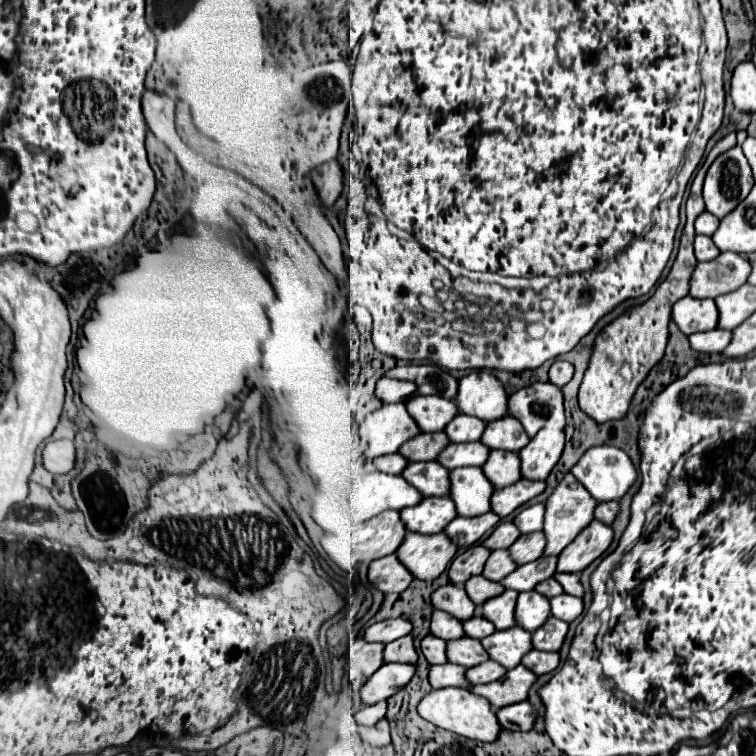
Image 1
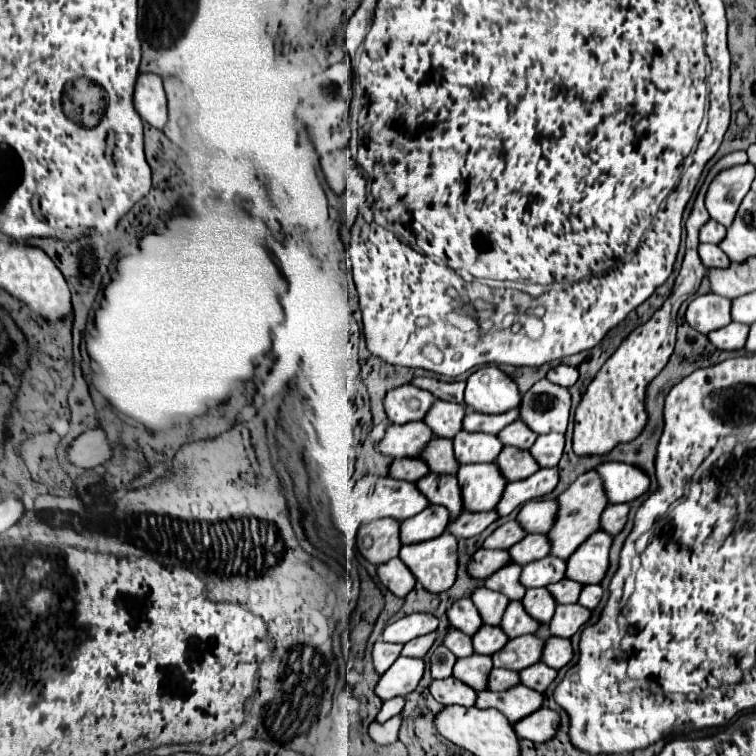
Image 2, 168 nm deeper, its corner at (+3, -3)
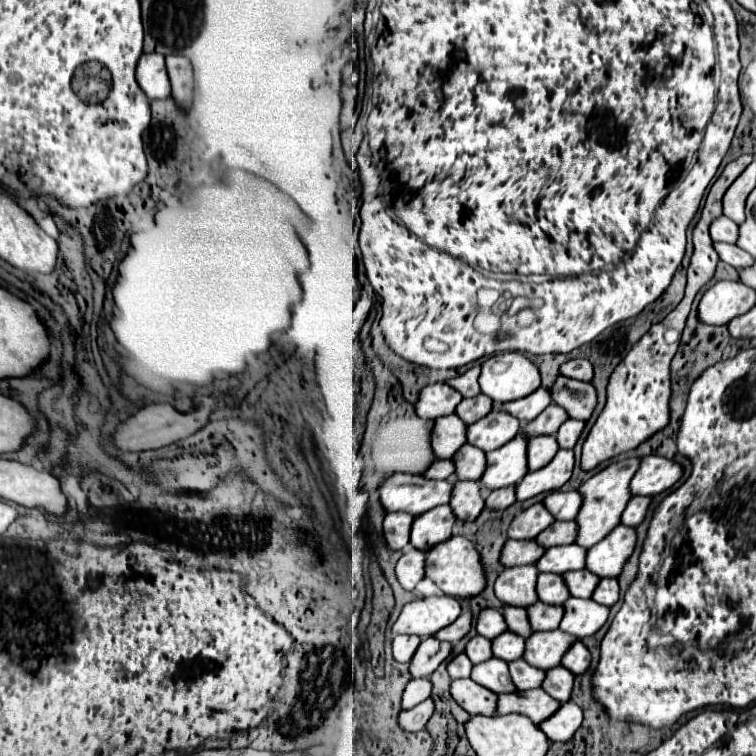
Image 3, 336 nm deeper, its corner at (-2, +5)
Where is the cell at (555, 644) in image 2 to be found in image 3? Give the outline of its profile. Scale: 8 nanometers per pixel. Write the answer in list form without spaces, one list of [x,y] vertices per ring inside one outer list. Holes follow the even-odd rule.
[[[576,642],[568,652],[566,656],[562,658],[562,666],[568,668],[572,674],[584,674],[588,670],[592,662],[592,656],[588,652],[588,648],[582,644],[582,642]]]

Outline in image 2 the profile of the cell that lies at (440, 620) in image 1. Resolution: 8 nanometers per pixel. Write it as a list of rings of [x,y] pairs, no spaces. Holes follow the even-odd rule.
[[[447,628],[447,634],[443,638],[443,644],[457,656],[457,658],[463,658],[463,656],[471,656],[473,654],[473,646],[471,646],[471,638],[465,636],[461,630],[455,630],[455,628]]]

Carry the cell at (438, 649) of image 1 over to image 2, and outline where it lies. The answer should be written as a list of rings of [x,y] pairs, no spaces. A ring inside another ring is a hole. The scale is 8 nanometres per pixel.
[[[437,646],[429,658],[429,666],[431,666],[431,676],[433,678],[449,678],[451,676],[451,668],[455,664],[455,656],[453,652],[449,652],[445,646]]]

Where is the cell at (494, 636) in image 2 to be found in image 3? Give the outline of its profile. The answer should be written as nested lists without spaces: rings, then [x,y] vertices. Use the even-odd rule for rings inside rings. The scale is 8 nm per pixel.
[[[504,632],[492,640],[492,650],[494,650],[494,656],[504,662],[520,660],[524,652],[524,638],[516,636],[514,632]]]

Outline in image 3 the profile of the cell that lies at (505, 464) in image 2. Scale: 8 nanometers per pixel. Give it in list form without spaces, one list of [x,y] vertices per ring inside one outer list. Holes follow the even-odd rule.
[[[532,436],[528,442],[528,468],[540,470],[544,468],[558,452],[558,442],[554,436]]]

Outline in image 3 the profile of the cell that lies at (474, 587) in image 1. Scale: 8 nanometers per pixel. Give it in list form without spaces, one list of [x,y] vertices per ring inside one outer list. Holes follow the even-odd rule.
[[[504,606],[504,618],[506,618],[506,624],[508,624],[508,630],[510,632],[516,632],[518,636],[532,636],[534,630],[530,628],[530,622],[528,622],[528,616],[526,616],[526,610],[524,608],[512,608],[512,606]]]

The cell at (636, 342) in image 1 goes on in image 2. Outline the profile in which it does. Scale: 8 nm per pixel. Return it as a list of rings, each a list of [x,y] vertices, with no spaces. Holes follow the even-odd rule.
[[[735,150],[731,154],[725,154],[711,170],[709,176],[691,208],[691,214],[685,222],[687,226],[687,242],[685,242],[685,258],[683,258],[683,266],[679,270],[679,276],[675,278],[673,284],[673,292],[671,296],[665,300],[665,304],[641,326],[637,326],[629,336],[625,336],[625,340],[619,344],[619,348],[613,352],[613,356],[603,364],[603,368],[597,372],[595,380],[589,384],[589,388],[585,390],[585,396],[581,396],[581,402],[575,410],[575,434],[573,434],[573,450],[575,454],[583,456],[583,454],[605,454],[609,452],[615,444],[619,442],[629,442],[637,436],[637,432],[641,432],[641,428],[645,426],[647,414],[645,414],[645,386],[663,370],[663,366],[667,364],[671,352],[673,352],[673,344],[675,344],[675,332],[677,332],[677,310],[679,306],[697,292],[703,276],[705,276],[705,266],[699,260],[697,254],[697,244],[699,244],[699,228],[709,220],[709,212],[705,210],[703,204],[703,194],[707,184],[711,182],[711,178],[729,166],[735,164],[743,164],[747,162],[747,154],[745,150]]]

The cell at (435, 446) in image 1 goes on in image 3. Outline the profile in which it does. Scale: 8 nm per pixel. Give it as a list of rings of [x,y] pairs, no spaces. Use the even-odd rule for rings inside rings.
[[[470,444],[462,446],[452,460],[456,464],[456,474],[460,480],[480,482],[482,472],[486,472],[486,454]]]

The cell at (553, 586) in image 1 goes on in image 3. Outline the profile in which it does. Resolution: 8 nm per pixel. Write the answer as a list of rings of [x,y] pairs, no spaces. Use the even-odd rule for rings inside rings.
[[[582,568],[582,570],[574,570],[574,572],[566,572],[564,580],[574,598],[590,598],[600,582],[600,576],[594,576],[590,570]]]

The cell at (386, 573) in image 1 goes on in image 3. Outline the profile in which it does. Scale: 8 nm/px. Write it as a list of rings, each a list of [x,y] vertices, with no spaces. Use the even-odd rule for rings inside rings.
[[[406,546],[404,554],[396,564],[396,576],[404,590],[414,590],[414,586],[424,578],[424,566],[426,552],[418,552],[412,546]]]

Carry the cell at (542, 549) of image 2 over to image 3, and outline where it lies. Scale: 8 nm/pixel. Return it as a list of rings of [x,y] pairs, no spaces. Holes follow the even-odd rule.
[[[570,520],[570,522],[554,522],[550,528],[540,532],[536,536],[536,540],[544,548],[552,548],[552,546],[560,546],[560,544],[574,544],[576,534],[578,534],[578,524],[574,524],[574,520]]]

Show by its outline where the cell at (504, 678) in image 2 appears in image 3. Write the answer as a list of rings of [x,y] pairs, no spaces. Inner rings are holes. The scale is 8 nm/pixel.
[[[516,660],[516,662],[510,662],[508,666],[510,666],[510,674],[512,674],[512,680],[518,690],[540,688],[542,680],[546,678],[546,672],[526,664],[526,660]]]

